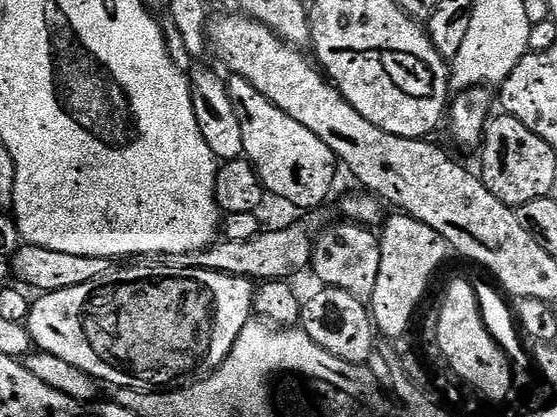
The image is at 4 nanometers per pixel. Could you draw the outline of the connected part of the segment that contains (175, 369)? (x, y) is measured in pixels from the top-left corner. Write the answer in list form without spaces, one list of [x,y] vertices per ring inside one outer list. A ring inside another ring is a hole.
[[[123,268],[112,271],[104,280],[85,282],[85,286],[69,286],[65,290],[44,292],[38,297],[39,301],[30,305],[30,312],[25,321],[27,333],[31,336],[31,343],[38,351],[48,352],[69,366],[77,366],[77,370],[85,370],[97,382],[104,385],[112,384],[115,388],[143,388],[139,390],[163,390],[168,386],[183,386],[196,378],[212,376],[229,358],[237,338],[245,326],[253,319],[255,307],[256,285],[243,276],[227,276],[224,272],[210,272],[204,268]]]

